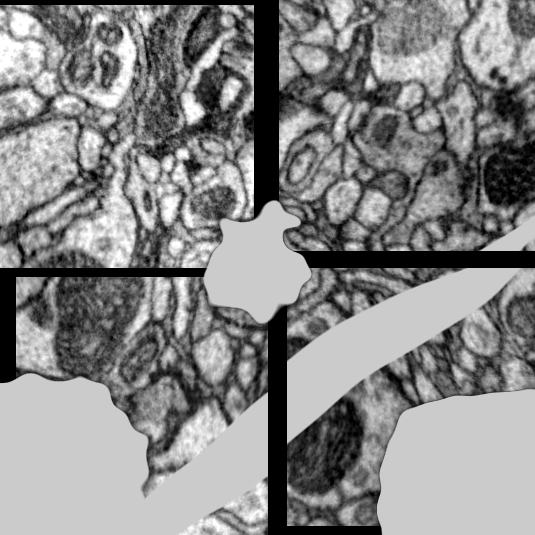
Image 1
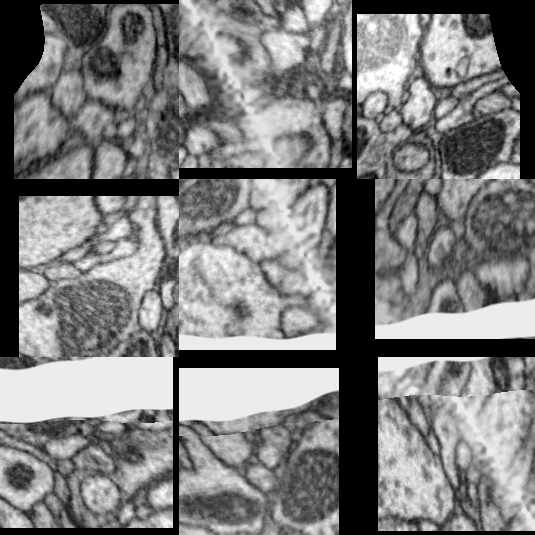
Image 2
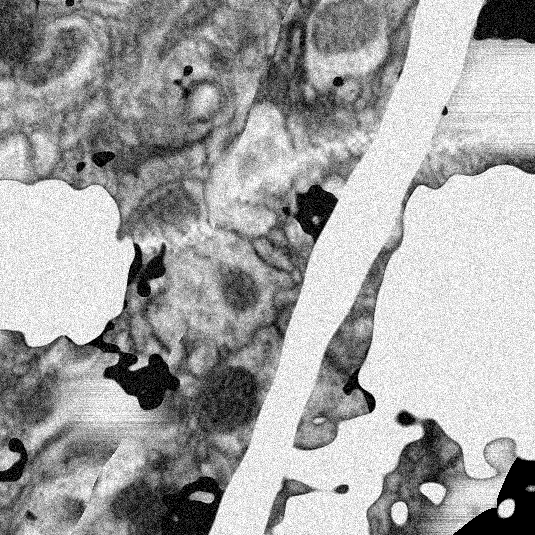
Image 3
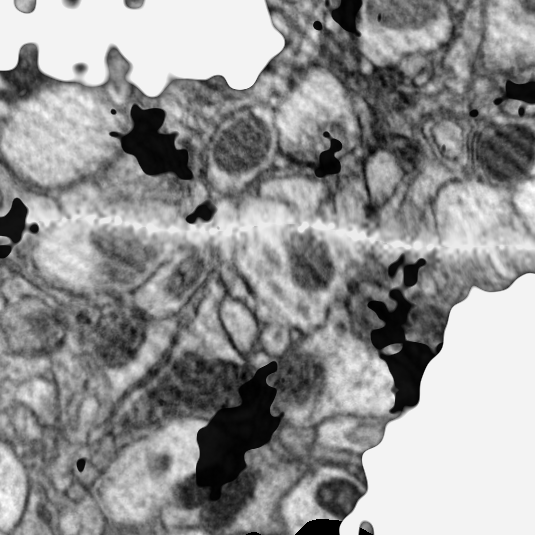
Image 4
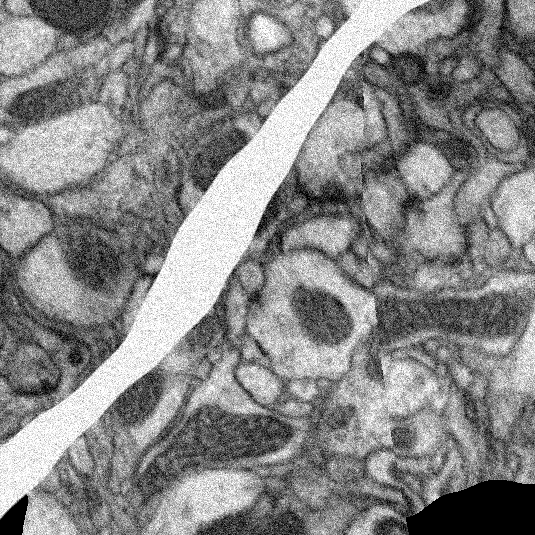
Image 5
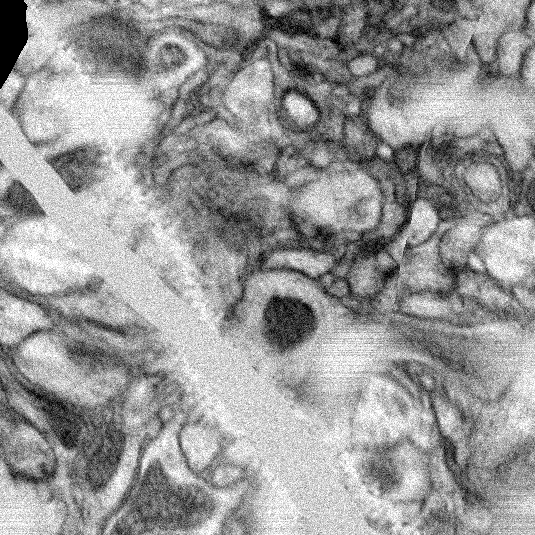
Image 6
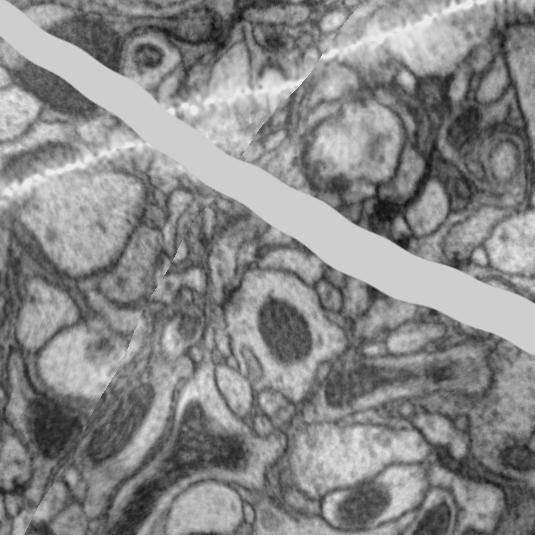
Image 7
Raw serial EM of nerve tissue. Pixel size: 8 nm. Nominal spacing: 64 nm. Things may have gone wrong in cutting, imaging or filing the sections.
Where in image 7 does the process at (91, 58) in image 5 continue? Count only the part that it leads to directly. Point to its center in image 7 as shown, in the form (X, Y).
(93, 130)

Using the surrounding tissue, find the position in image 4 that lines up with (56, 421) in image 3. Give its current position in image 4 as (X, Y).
(140, 366)

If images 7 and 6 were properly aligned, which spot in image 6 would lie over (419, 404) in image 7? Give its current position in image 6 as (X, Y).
(439, 380)

